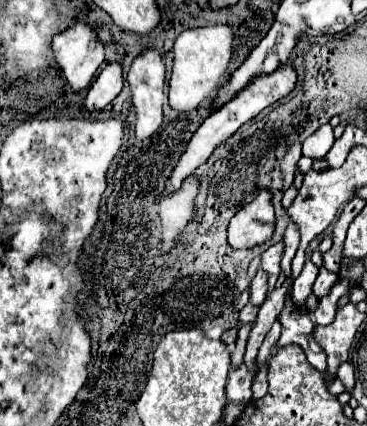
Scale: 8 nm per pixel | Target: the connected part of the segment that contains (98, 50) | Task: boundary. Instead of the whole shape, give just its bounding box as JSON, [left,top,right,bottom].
[52,24,104,92]

